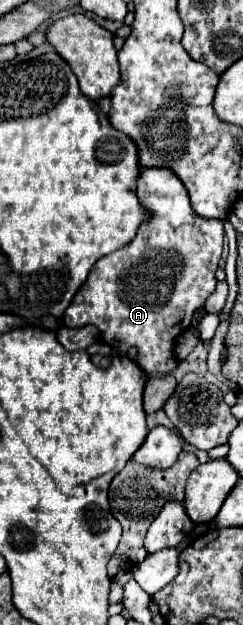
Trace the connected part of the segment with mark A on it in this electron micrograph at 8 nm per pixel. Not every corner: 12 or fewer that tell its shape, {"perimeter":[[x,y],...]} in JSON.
{"perimeter":[[168,168],[152,214],[96,262],[62,322],[94,324],[150,376],[214,292],[220,220]]}

